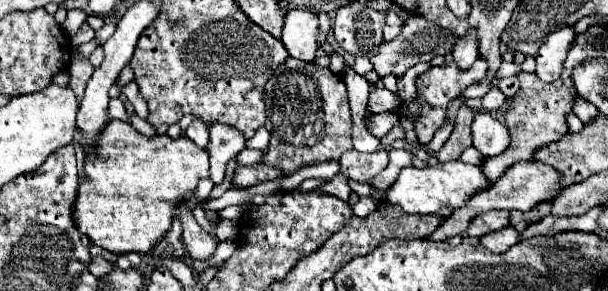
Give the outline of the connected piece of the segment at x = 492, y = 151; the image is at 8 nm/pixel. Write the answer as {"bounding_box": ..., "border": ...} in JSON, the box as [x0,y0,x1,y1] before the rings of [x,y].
{"bounding_box":[470,113,510,157],"border":[[[490,113],[474,115],[470,129],[472,129],[472,147],[476,147],[484,157],[494,157],[506,151],[510,133],[506,125],[502,125]]]}

